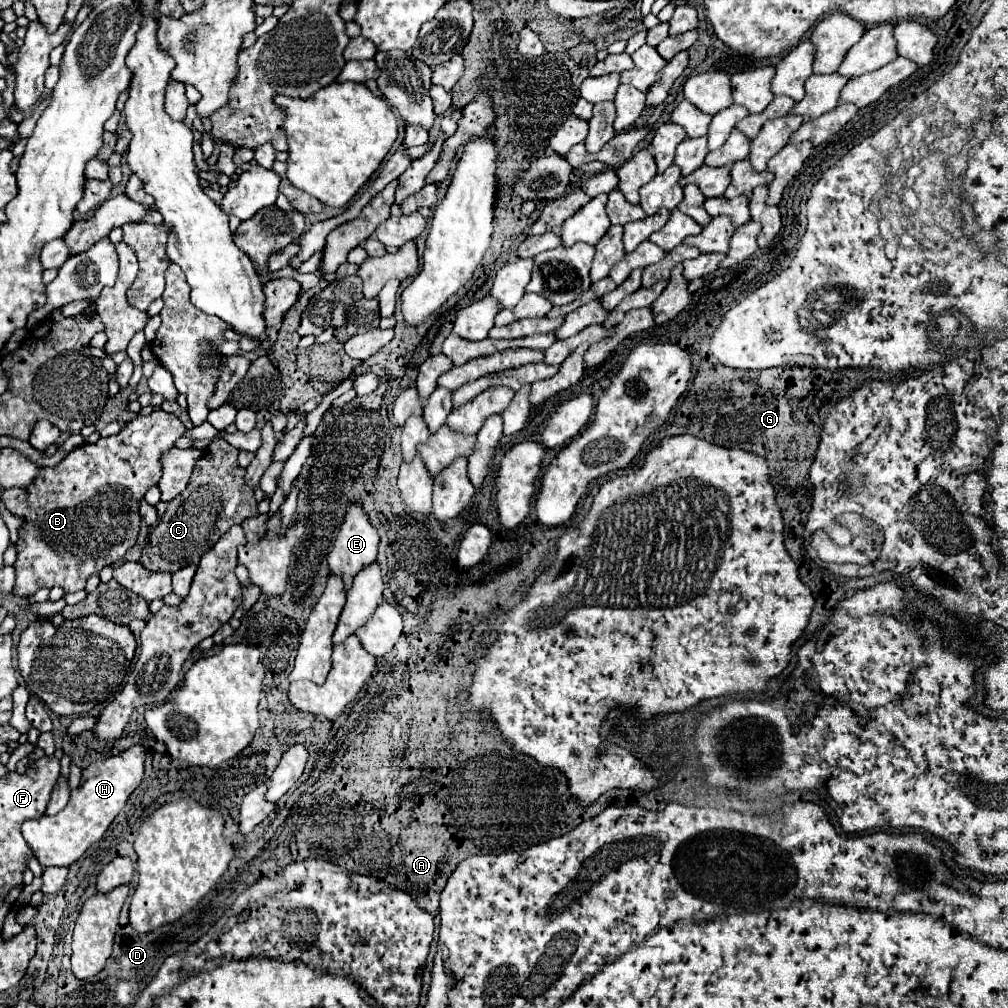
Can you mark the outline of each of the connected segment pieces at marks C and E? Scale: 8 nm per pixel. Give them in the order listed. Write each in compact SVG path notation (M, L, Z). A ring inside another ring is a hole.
M216 439L210 443L210 447L206 449L204 457L200 457L200 461L196 461L194 471L192 471L192 479L186 487L184 493L180 493L178 497L174 497L170 503L158 503L158 523L150 527L150 537L146 541L146 547L142 549L142 565L146 569L158 569L158 571L178 571L180 567L186 567L188 563L198 563L200 557L232 527L242 523L248 517L256 515L256 507L258 503L254 501L254 491L248 489L248 485L244 483L244 469L238 465L236 461L238 457L238 449L234 449L230 443L226 443L224 439Z
M362 501L350 503L348 509L346 509L346 513L344 513L344 521L342 521L342 525L340 525L340 529L338 529L338 533L336 533L332 551L328 553L330 571L342 575L342 579L344 579L344 583L346 583L346 589L350 589L354 575L356 575L362 567L366 567L366 565L370 565L370 563L376 561L378 543L380 543L378 531L376 531L374 525L370 523L368 513L362 509Z

